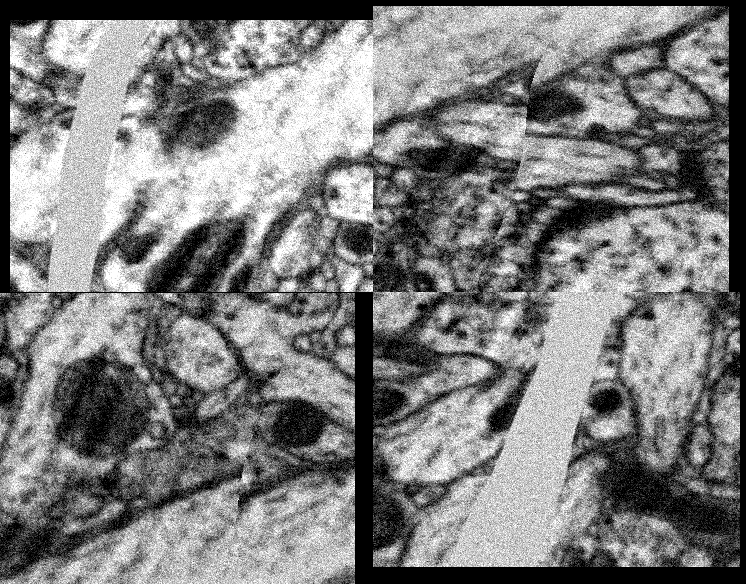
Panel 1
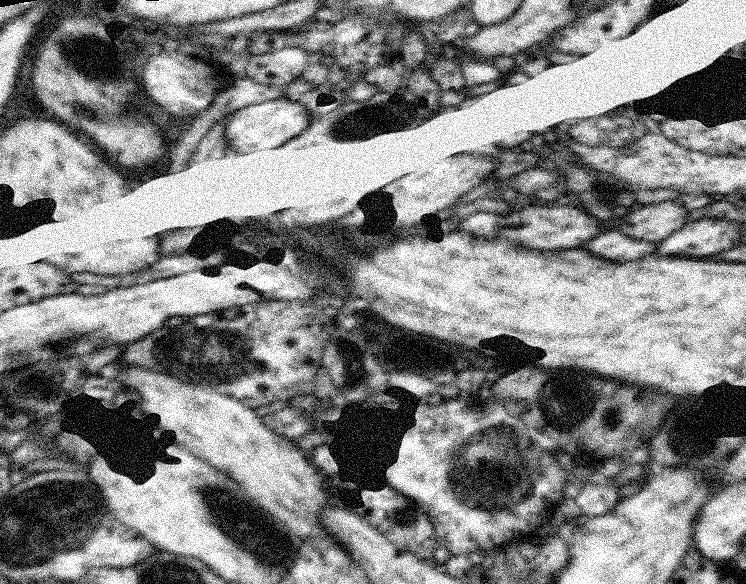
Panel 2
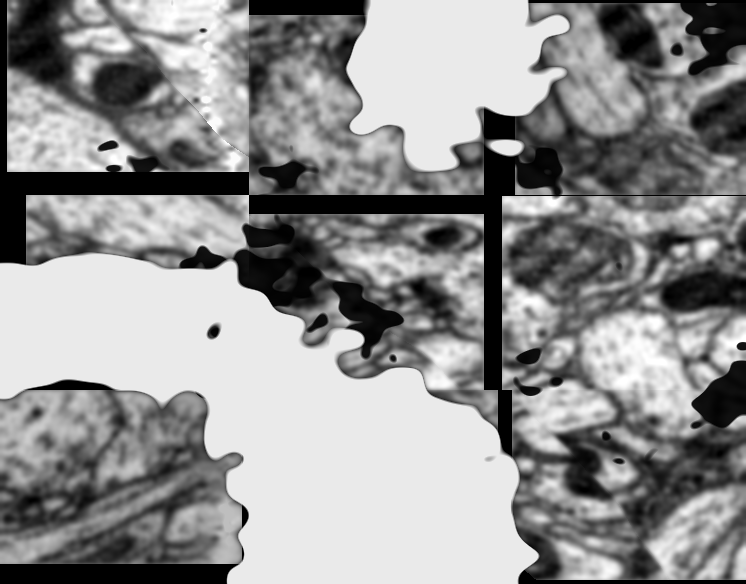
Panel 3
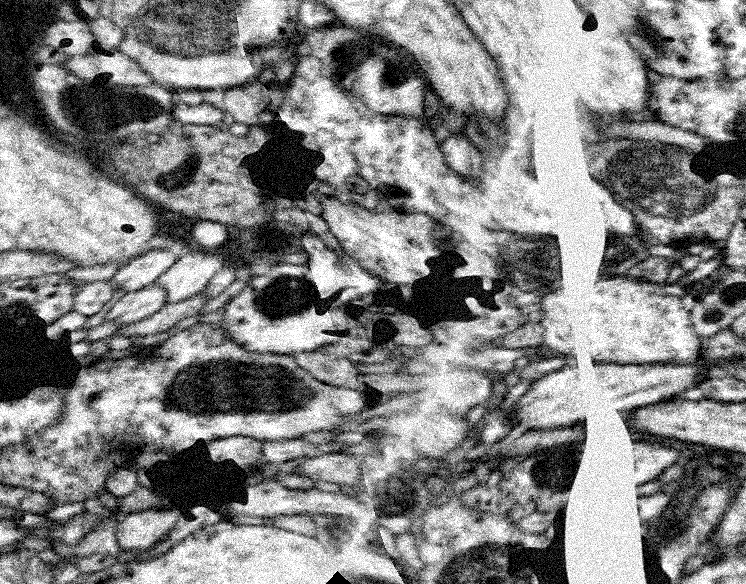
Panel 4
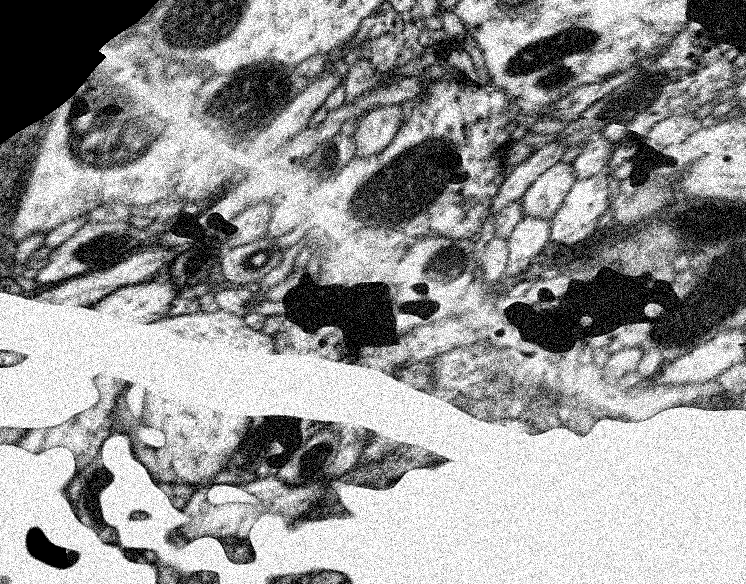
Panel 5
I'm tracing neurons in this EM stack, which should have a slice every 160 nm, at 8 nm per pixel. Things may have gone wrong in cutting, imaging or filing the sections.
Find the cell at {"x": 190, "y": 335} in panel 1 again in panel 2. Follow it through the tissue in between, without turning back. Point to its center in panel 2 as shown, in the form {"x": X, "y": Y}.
{"x": 594, "y": 499}

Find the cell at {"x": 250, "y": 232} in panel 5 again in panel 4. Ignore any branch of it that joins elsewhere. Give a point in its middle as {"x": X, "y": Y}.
{"x": 435, "y": 439}

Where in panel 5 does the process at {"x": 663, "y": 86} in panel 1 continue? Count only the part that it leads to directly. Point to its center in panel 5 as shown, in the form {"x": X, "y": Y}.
{"x": 543, "y": 197}

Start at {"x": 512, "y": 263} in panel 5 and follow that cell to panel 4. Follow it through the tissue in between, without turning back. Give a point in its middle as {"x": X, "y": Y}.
{"x": 186, "y": 277}

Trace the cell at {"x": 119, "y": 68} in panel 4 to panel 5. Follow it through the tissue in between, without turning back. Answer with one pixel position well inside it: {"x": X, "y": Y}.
{"x": 710, "y": 359}

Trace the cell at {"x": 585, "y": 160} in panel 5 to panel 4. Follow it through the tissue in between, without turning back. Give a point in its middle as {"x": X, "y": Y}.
{"x": 93, "y": 296}

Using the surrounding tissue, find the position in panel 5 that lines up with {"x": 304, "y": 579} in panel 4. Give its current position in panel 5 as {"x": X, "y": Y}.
{"x": 282, "y": 17}

